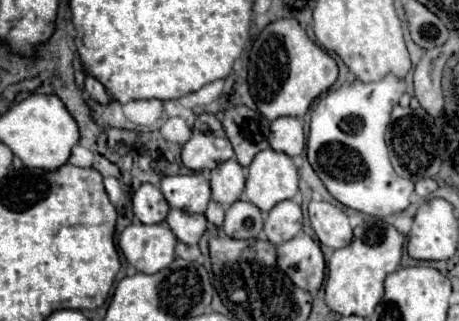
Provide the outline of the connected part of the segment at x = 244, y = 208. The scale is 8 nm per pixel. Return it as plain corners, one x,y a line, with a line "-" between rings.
235,201
227,213
223,223
223,233
233,239
255,239
263,229
261,211
247,201

